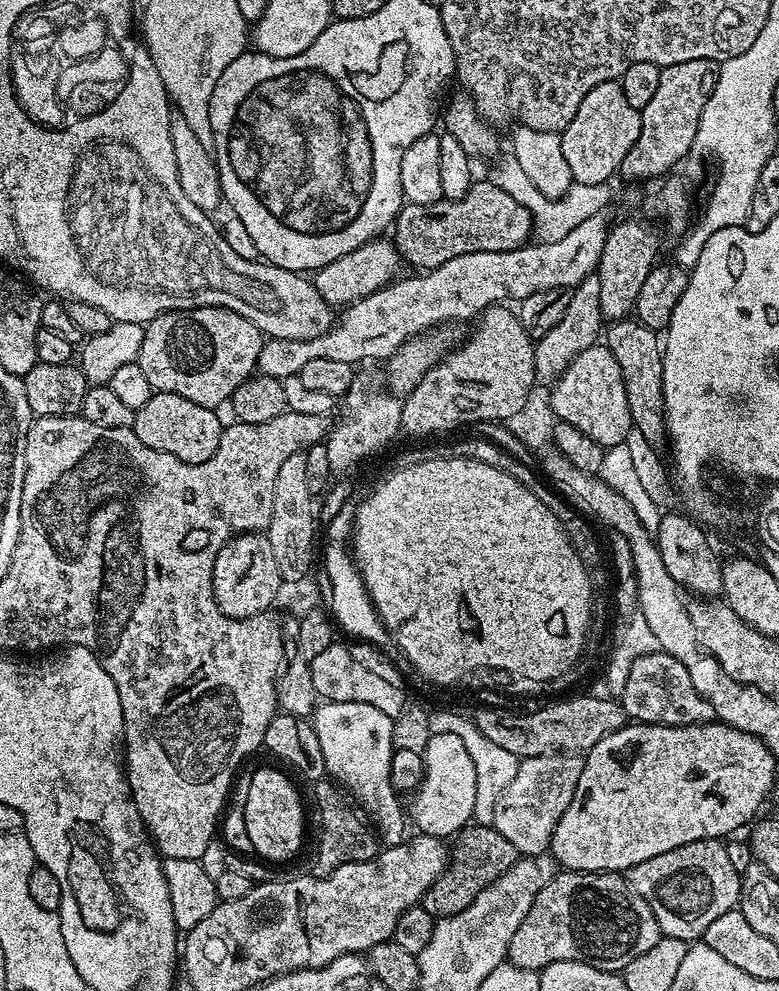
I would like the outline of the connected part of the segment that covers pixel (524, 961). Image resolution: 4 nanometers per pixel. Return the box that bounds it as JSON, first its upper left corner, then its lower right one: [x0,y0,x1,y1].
[506,870,661,974]

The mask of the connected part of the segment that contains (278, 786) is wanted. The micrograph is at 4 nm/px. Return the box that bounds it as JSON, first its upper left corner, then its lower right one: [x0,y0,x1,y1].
[244,768,304,862]

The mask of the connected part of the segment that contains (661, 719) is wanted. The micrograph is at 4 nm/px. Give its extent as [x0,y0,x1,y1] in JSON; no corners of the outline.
[618,650,716,724]

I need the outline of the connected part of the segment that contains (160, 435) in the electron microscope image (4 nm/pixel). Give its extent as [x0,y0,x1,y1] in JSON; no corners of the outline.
[131,391,224,465]

